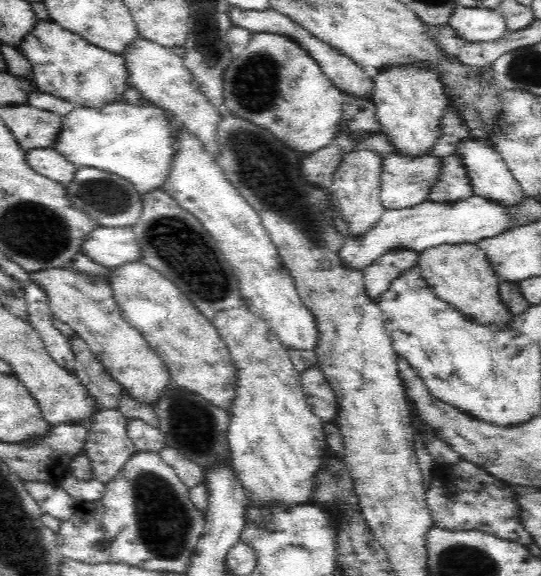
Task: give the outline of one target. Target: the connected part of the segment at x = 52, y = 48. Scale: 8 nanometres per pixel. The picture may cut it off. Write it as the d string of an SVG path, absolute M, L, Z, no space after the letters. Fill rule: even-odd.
M40 20L38 30L36 30L34 36L28 38L28 42L24 44L24 50L21 52L28 57L34 67L34 84L36 88L73 104L74 109L92 108L102 110L106 106L114 104L114 102L122 101L122 98L125 98L133 88L131 70L128 67L126 58L84 40L81 36L63 29L56 22L50 24Z

